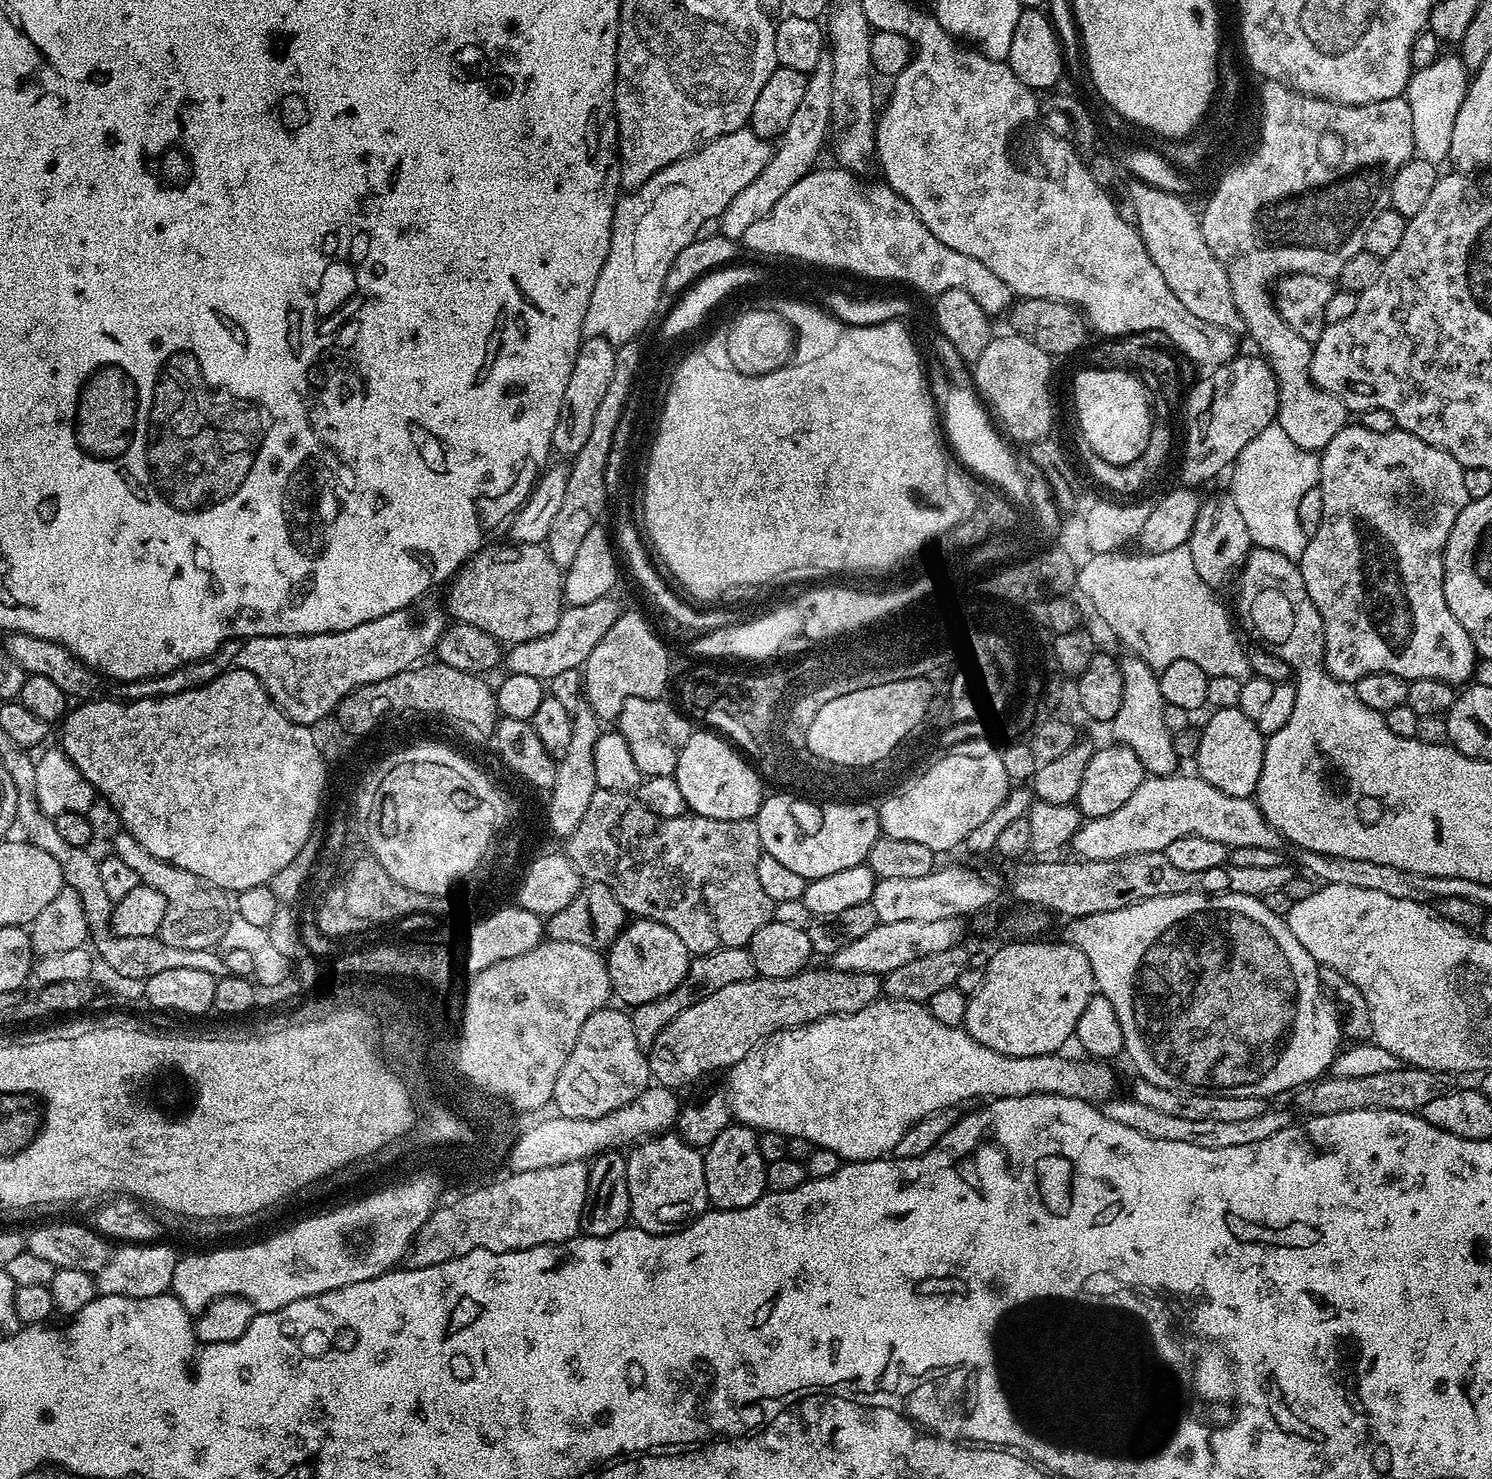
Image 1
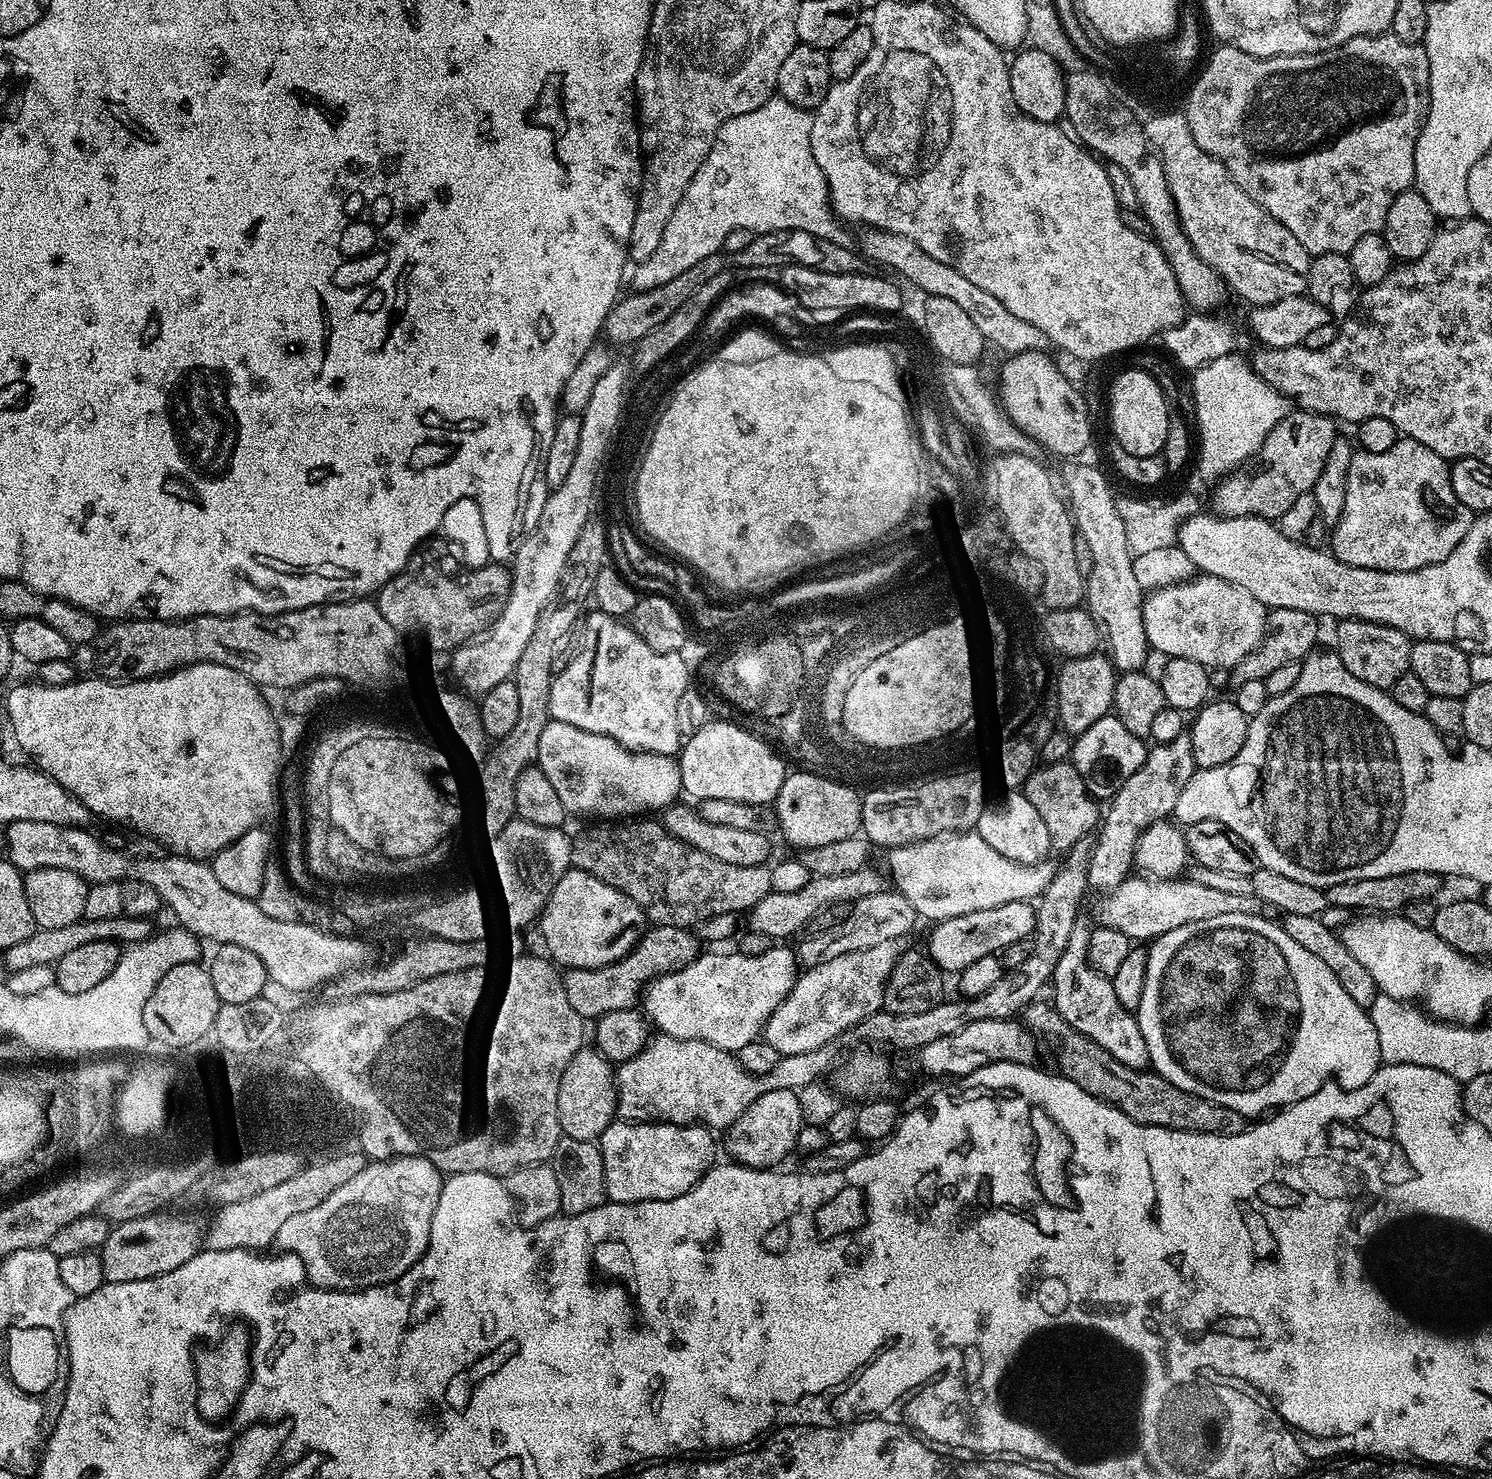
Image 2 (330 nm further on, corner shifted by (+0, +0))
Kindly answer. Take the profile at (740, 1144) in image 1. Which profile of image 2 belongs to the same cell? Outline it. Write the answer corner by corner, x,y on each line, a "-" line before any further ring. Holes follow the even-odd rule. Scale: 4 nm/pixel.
770,1090
747,1108
746,1114
738,1118
726,1130
728,1152
733,1161
745,1168
775,1169
796,1148
799,1130
804,1124
802,1106
798,1106
796,1092
790,1090

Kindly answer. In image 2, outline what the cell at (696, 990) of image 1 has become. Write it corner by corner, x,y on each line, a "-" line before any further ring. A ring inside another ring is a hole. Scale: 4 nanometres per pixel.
678,926
649,927
632,952
618,962
601,968
569,968
563,973
566,998
581,1018
599,1018
611,1012
635,1009
645,987
659,976
682,970
701,955
702,944
687,928

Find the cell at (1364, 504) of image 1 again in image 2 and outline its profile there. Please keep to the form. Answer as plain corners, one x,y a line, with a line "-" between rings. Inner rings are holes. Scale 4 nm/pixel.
1400,438
1390,450
1382,450
1382,454
1353,451
1350,474
1346,478
1346,506
1342,506
1342,518
1331,529
1330,551
1350,566
1391,572
1418,570
1450,558
1450,550
1466,538
1473,519
1474,513
1462,506
1454,494
1449,461
1434,454
1434,450
1422,442

